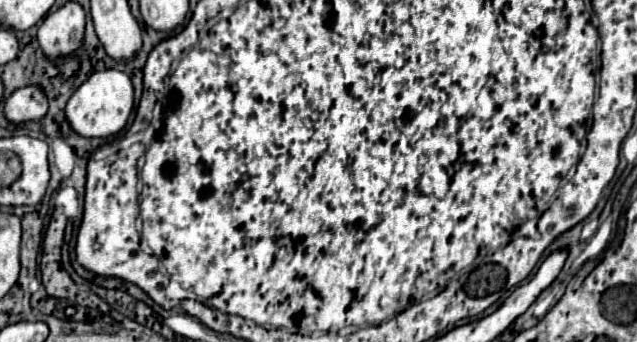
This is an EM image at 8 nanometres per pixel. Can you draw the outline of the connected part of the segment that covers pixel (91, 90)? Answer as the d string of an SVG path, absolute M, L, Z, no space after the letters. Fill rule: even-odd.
M117 69L95 71L69 99L65 111L71 127L83 137L109 137L119 133L133 109L133 83L131 77Z

